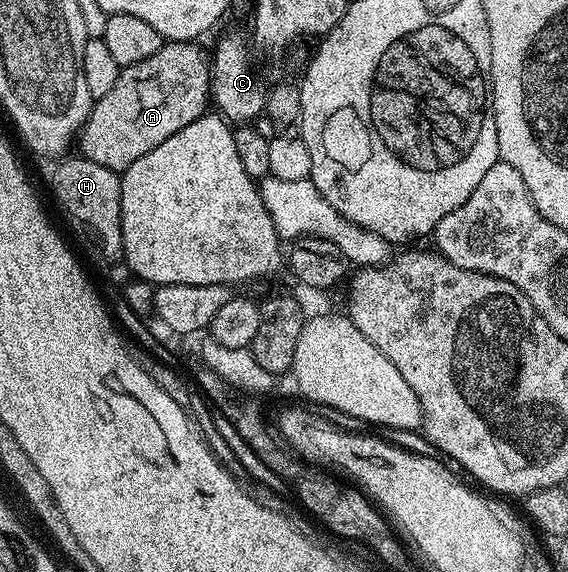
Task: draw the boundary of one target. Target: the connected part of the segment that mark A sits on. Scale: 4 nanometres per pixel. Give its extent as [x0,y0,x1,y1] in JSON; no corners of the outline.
[78,41,212,171]

